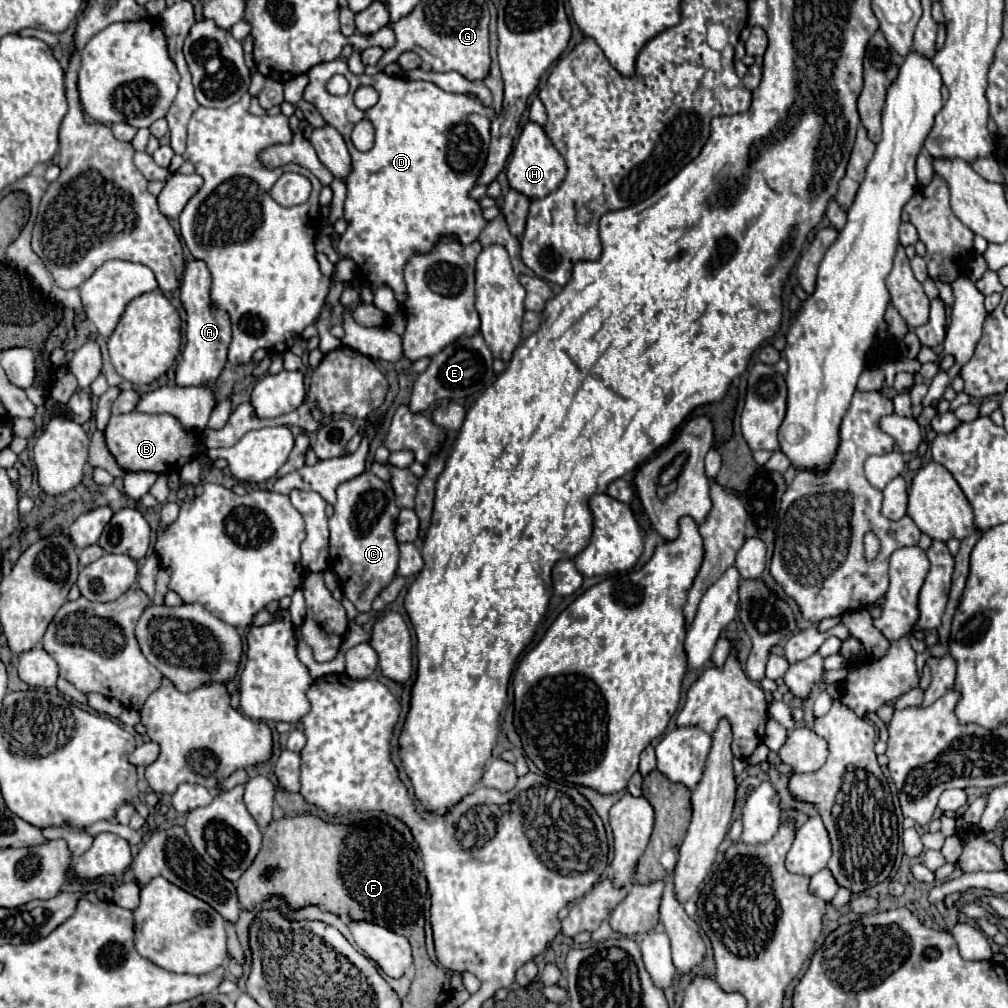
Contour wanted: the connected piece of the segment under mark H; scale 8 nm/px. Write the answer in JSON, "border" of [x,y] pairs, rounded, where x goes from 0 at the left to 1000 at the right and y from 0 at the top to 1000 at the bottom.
{"border":[[[524,121],[514,137],[514,143],[510,145],[502,173],[504,173],[504,181],[508,188],[524,194],[526,198],[534,198],[550,190],[556,185],[556,181],[562,177],[562,161],[544,139],[540,127],[530,121]]]}

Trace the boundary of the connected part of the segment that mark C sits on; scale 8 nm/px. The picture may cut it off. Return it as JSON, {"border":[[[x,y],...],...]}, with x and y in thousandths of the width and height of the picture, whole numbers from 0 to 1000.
{"border":[[[361,468],[335,482],[335,498],[327,514],[327,563],[335,569],[341,591],[355,607],[367,607],[371,593],[391,573],[395,563],[391,516],[395,510],[389,482],[369,468]]]}

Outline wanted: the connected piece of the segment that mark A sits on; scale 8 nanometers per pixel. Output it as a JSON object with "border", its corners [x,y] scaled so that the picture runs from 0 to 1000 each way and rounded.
{"border":[[[190,258],[185,262],[183,268],[183,290],[181,290],[181,304],[185,308],[185,345],[181,349],[181,357],[175,365],[175,381],[177,383],[212,383],[216,377],[222,361],[224,349],[230,335],[228,317],[222,308],[216,308],[208,300],[208,270],[202,260]]]}

